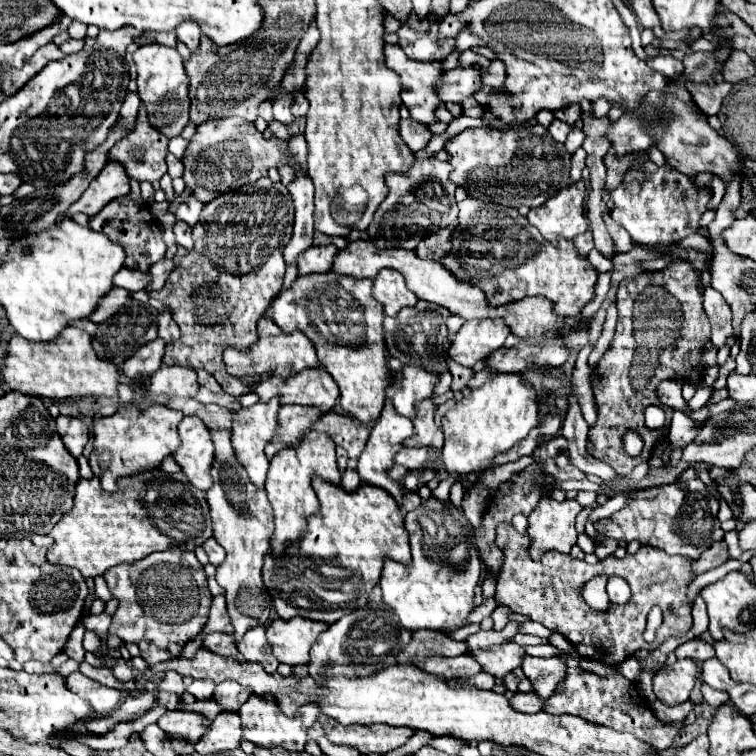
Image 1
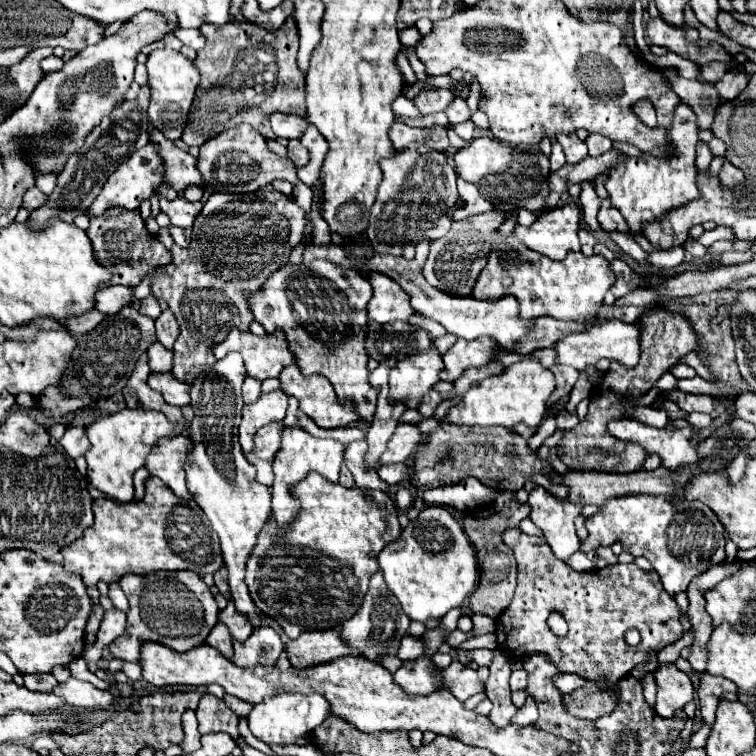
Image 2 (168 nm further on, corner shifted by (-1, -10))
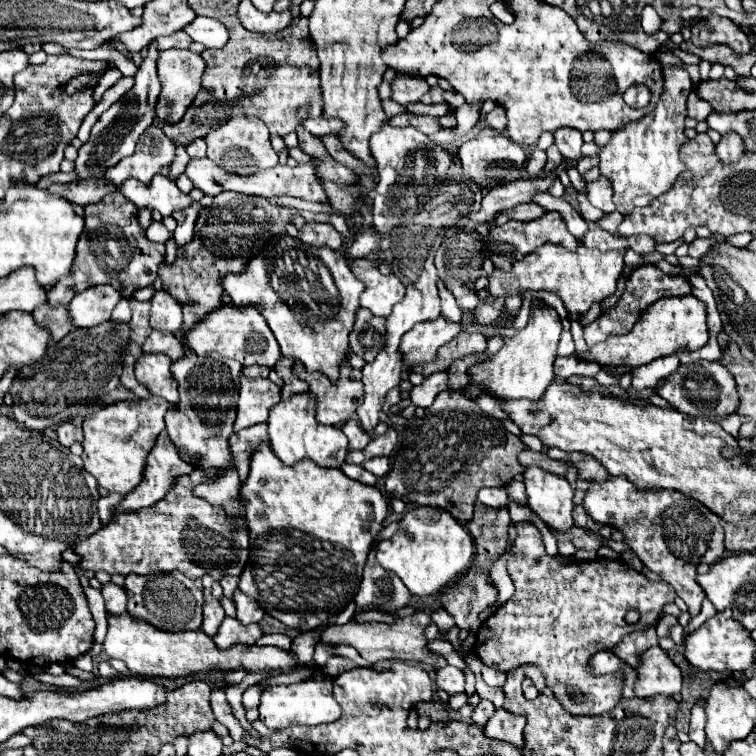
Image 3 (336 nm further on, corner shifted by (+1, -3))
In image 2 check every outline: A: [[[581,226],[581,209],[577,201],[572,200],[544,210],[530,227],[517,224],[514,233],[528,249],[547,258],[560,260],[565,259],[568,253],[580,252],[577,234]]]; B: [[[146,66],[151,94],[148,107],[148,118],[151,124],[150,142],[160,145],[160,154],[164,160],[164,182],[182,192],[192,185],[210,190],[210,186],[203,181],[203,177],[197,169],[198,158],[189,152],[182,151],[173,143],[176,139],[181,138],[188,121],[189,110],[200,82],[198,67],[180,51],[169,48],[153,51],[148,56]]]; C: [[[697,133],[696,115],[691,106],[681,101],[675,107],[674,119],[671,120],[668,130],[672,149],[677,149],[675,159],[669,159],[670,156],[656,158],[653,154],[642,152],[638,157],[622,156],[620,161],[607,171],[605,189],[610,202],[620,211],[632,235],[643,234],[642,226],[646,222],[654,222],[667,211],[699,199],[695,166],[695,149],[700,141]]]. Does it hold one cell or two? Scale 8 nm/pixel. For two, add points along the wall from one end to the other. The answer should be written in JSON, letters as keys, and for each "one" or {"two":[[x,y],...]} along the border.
{"A":"one","B":{"two":[[151,129],[160,130],[173,141]]},"C":"one"}

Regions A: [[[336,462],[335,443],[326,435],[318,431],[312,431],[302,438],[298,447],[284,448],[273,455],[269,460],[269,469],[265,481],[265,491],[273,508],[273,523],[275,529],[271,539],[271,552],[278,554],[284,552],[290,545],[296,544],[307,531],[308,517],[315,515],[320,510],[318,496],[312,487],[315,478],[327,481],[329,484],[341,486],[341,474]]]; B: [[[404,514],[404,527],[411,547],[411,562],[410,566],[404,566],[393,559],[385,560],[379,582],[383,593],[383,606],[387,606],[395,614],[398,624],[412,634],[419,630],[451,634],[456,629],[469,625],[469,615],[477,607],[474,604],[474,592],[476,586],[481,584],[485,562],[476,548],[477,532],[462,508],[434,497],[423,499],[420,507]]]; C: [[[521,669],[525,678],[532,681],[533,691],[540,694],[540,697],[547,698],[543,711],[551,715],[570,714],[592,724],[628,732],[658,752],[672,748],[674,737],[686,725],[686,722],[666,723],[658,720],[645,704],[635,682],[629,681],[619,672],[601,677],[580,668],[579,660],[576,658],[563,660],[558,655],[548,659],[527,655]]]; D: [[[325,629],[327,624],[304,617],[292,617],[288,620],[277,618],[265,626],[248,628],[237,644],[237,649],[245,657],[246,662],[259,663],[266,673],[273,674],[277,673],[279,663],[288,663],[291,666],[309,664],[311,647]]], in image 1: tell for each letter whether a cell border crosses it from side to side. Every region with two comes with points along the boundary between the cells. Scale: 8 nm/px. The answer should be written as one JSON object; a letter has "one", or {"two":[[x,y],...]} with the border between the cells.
{"A":"one","B":"one","C":{"two":[[565,659],[566,674],[564,679],[546,697]]},"D":{"two":[[265,626],[264,636],[271,653],[279,662]]}}

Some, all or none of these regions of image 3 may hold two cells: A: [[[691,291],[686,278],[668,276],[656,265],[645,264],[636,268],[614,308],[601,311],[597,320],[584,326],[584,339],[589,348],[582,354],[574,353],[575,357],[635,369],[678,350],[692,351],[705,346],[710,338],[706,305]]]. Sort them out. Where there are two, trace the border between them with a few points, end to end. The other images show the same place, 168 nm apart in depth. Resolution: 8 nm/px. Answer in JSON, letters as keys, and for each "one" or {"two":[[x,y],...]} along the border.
{"A":{"two":[[690,293],[657,299],[626,331],[612,332],[589,347]]}}

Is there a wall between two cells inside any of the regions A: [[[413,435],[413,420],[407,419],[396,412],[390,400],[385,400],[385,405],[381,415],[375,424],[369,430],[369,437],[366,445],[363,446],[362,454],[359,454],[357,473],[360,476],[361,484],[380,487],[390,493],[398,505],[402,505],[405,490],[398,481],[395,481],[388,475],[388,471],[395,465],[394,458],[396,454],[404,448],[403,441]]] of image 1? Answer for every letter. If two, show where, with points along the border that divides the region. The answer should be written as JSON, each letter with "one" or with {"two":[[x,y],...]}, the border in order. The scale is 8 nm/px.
{"A":"one"}

